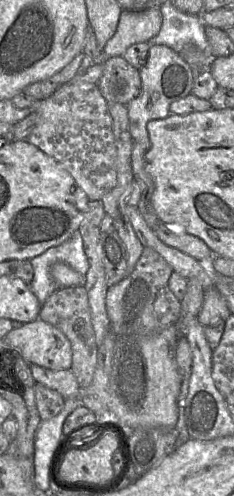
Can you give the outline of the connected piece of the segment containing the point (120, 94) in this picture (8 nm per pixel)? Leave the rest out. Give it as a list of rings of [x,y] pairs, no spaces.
[[[123,56],[106,58],[97,86],[108,106],[114,103],[128,105],[142,89],[139,70]]]

